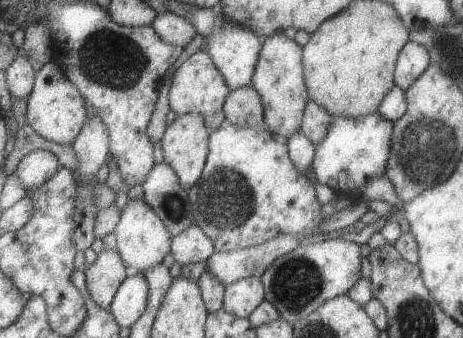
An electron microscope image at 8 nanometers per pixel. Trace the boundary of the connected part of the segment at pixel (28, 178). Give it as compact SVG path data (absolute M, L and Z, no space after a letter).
M35 150L28 153L19 163L17 173L23 180L26 191L43 185L61 169L62 163L53 152Z

